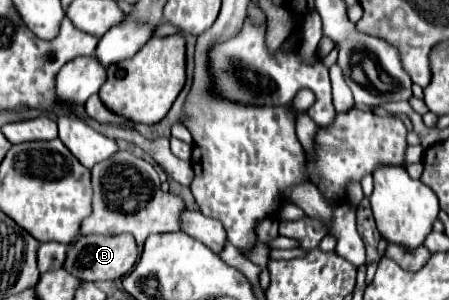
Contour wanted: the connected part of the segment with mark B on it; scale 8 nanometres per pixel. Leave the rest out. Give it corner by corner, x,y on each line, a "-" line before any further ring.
124,233
124,235
88,235
88,237
80,237
68,249
64,269
82,281
92,281
92,283
108,281
108,279
114,281
114,279
120,279
126,273
130,273
130,269
136,263
136,257
138,257
136,241
128,233

